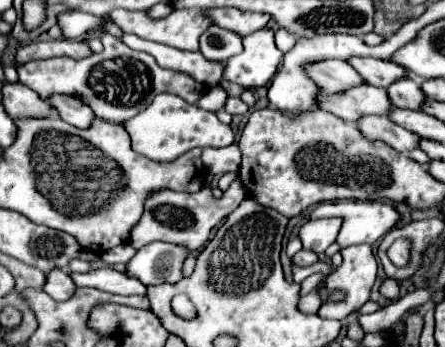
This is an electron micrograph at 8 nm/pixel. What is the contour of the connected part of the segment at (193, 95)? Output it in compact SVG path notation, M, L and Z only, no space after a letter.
M109 33L99 35L103 43L101 53L91 53L85 59L71 59L71 57L55 57L55 59L43 59L43 61L31 61L17 67L19 81L33 91L39 93L39 97L47 99L53 93L65 93L83 99L99 119L111 121L111 123L125 123L127 119L135 117L139 111L147 109L149 103L159 93L173 93L185 99L187 103L197 103L201 95L207 91L203 83L197 83L185 73L163 69L157 65L157 61L141 51L133 51L125 47L117 37Z

